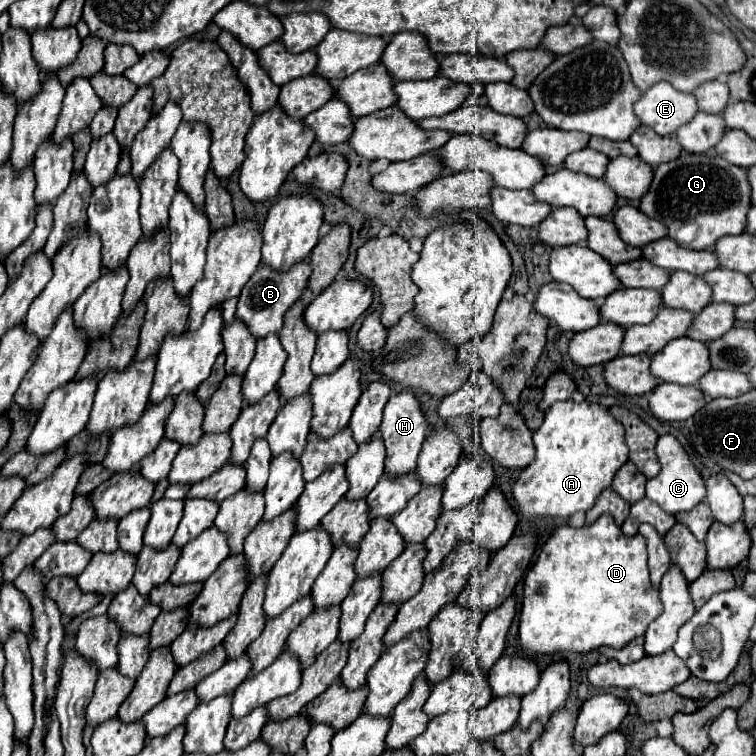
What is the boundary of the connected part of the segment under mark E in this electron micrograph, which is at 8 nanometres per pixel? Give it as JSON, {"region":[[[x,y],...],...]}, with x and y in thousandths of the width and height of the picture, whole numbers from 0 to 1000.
{"region":[[[869,110],[856,118],[840,139],[843,155],[872,179],[893,179],[898,168],[911,163],[925,147],[917,123],[890,118],[885,110]]]}

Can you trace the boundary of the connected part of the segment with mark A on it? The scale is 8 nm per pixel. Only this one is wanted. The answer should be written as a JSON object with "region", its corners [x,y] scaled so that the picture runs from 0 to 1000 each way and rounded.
{"region":[[[737,530],[724,546],[718,562],[705,575],[710,604],[692,620],[679,642],[679,657],[687,679],[700,689],[710,684],[753,684],[784,671],[792,652],[808,644],[813,626],[832,607],[827,567],[803,538],[792,533]]]}

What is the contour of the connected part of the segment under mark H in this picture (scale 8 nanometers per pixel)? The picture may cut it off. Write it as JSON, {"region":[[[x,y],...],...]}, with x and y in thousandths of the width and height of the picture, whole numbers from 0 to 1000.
{"region":[[[530,517],[530,520],[522,520],[520,525],[515,525],[515,533],[509,536],[509,546],[507,546],[507,560],[504,560],[507,583],[512,591],[512,604],[509,604],[512,626],[530,628],[530,626],[549,623],[552,604],[557,599],[557,589],[565,578],[565,567],[567,567],[567,557],[562,552],[562,546],[557,544],[557,533],[546,517]]]}

